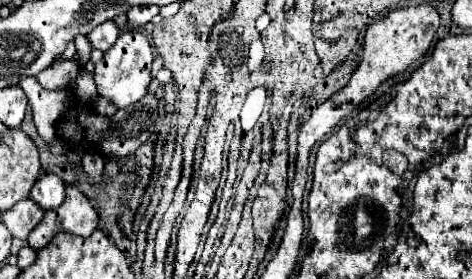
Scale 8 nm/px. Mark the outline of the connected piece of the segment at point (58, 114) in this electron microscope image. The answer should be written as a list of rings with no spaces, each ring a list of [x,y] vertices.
[[[27,77],[19,85],[25,91],[33,107],[33,119],[35,119],[35,127],[39,135],[45,139],[45,143],[53,141],[53,137],[57,137],[57,131],[55,131],[57,119],[65,117],[65,113],[73,105],[71,93],[69,91],[47,91],[39,85],[35,77]]]

